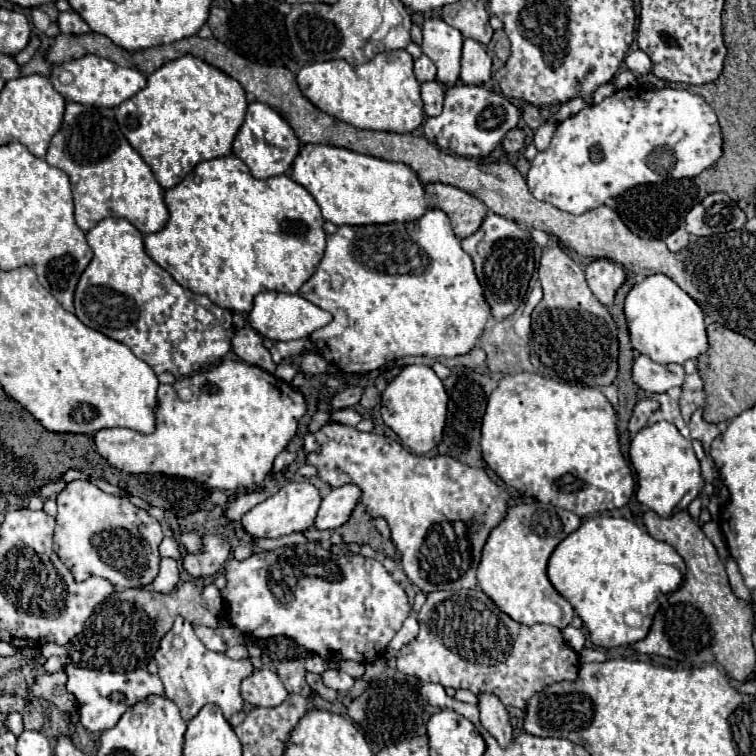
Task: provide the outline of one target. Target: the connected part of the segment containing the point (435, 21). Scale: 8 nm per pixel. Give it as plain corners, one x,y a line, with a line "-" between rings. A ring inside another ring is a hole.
427,18
423,22
423,54
433,60
437,66
437,80
445,86
453,86
459,80
461,42
461,32
441,18

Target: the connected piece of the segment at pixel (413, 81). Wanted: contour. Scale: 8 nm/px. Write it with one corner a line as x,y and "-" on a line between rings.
407,50
381,52
363,66
351,66
345,60
329,60
307,64
297,74
297,84
321,112
335,116
341,122
347,122
355,128
365,130
385,130
385,132
413,132
423,122
423,102
419,96
419,80
413,74
413,58

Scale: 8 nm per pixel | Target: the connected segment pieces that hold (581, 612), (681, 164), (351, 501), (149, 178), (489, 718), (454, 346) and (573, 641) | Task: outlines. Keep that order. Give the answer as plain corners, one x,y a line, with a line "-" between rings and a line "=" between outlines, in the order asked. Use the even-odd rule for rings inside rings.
596,515
585,519
575,532
571,532
553,550
549,564
547,564
549,582
575,608
577,616
583,620
585,628
589,630
591,642
595,646
603,646
603,648
631,646
633,642
639,642
641,638
645,638
653,616
645,616
643,626
639,626
639,628
621,628
623,614
627,610
641,612
641,608
651,606
659,596
675,592
681,586
683,576
685,576
685,562
673,546
649,536
634,519
615,518
608,515
=
627,88
627,90
617,90
613,96
605,98
601,104
593,104
593,106
587,106
583,108
579,114
573,114
571,118
567,118
565,122
561,122
553,134
553,140
551,140
551,146
545,150
545,152
539,152
535,156
535,160
531,162
531,168
527,172
527,184
529,184
529,190
531,194
537,198
537,200
543,200
543,202
549,202
553,206
557,206
559,210
565,210
569,214
583,214
591,208
597,208
601,204
605,204
609,198
615,198
619,194
623,194
625,190
633,188
633,186
639,186
639,184
655,184
655,182
663,182
667,180
669,176
671,178
695,178
697,174
701,174
703,170
707,170
709,166
713,166
719,158
721,158
721,152
723,152
723,138
721,138
721,128
719,128
719,122
717,122
717,116
713,112
713,108
697,94
691,94
687,90
677,90
677,88
663,88
663,90
645,90
645,88
=
345,484
339,488
333,488
329,496
323,498
319,514
315,518
317,530
335,530
343,526
349,520
349,514
353,512
355,504
359,502
361,490
355,484
=
69,102
59,132
51,138
45,160
49,166
63,170
71,180
75,202
75,222
89,232
103,218
125,218
139,232
151,234
165,226
169,212
163,200
163,188
151,168
133,150
121,134
111,108
93,108
=
479,694
477,698
477,706
481,710
481,724
489,730
491,736
495,736
501,746
507,746
513,740
513,728
503,702
491,694
=
427,208
419,220
407,224
339,226
335,234
327,234
323,260
317,264
315,274
299,288
299,296
333,314
333,322
315,330
309,338
329,364
351,374
379,370
387,362
403,356
453,358
467,354
491,318
491,310
473,270
473,260
463,252
461,240
453,234
447,214
439,208
-
331,276
345,278
341,290
329,286
=
567,626
567,628
563,628
561,632
563,632
563,638
567,640
567,644
571,644
571,648
575,648
575,652
579,652
579,650
583,648
583,644
585,644
585,634
583,634
583,630
577,630
577,628
573,628
573,626

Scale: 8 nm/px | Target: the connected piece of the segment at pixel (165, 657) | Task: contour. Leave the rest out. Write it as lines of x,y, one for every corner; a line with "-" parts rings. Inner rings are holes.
181,616
175,618
173,628
159,642
159,648
153,658
159,666
159,678
165,686
165,696
179,706
183,720
191,720
205,704
217,704
227,720
243,710
245,702
239,694
239,684
243,678
251,676
251,660
231,660
225,654
207,650
195,636
193,626

